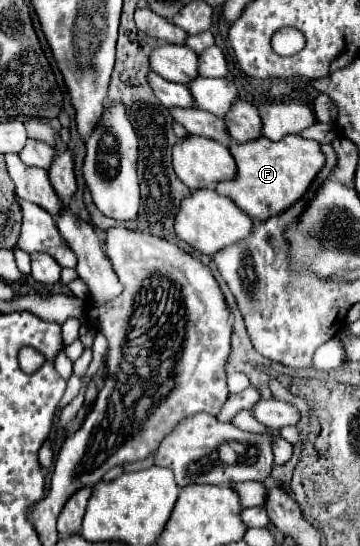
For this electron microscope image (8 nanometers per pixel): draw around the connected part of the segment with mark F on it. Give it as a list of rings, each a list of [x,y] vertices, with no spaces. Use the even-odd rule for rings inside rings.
[[[288,134],[278,142],[264,136],[260,136],[260,140],[250,140],[248,144],[232,142],[230,152],[236,160],[236,180],[216,184],[216,192],[230,196],[254,220],[266,220],[280,214],[284,208],[302,198],[316,172],[324,166],[320,144],[314,140],[304,140],[298,134]]]

